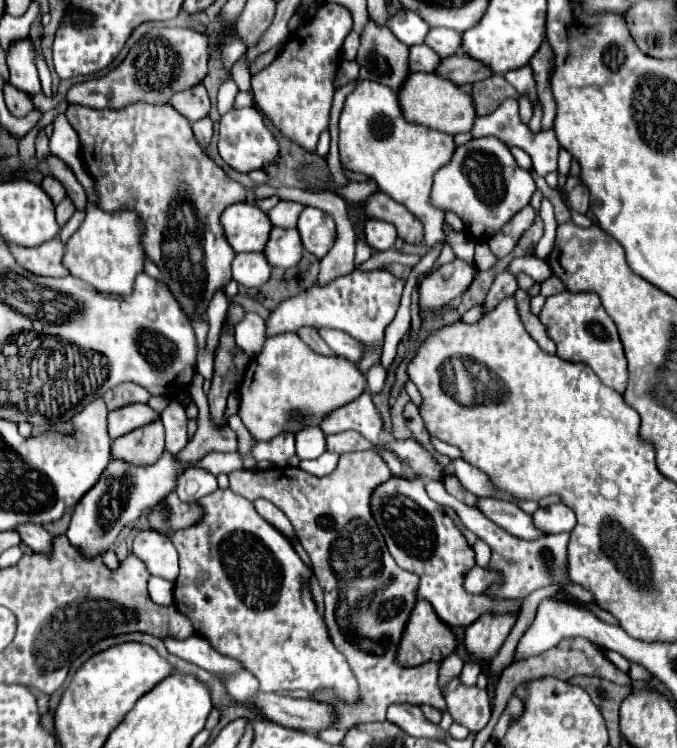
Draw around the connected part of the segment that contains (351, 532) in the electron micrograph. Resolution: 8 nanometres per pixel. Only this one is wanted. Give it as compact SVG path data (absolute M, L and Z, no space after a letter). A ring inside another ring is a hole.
M359 451L359 453L345 453L339 459L337 469L331 475L315 477L299 467L279 467L279 469L239 469L229 475L229 489L247 501L255 501L263 497L279 507L291 521L295 535L299 537L303 549L307 551L313 571L319 583L327 583L327 597L325 597L325 617L329 635L335 647L345 655L357 683L359 683L359 703L345 705L335 697L333 691L317 691L313 695L315 701L327 703L335 707L335 727L333 729L349 729L359 723L367 721L385 721L385 711L391 703L411 703L411 705L431 705L441 713L447 709L441 689L437 685L439 665L425 663L419 667L401 667L397 665L397 649L401 643L401 635L409 621L409 615L417 601L417 587L419 577L415 573L403 571L387 551L385 539L371 515L371 491L385 483L391 477L387 465L379 459L375 451ZM393 601L393 609L381 609L383 603Z

